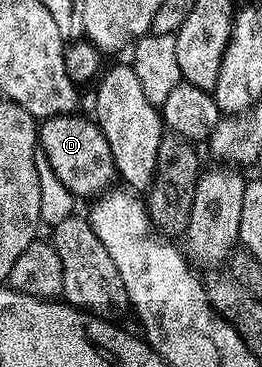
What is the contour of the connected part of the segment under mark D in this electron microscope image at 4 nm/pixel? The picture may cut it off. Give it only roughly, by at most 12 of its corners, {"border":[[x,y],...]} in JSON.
{"border":[[55,115],[38,147],[72,195],[113,186],[110,145],[95,118]]}

